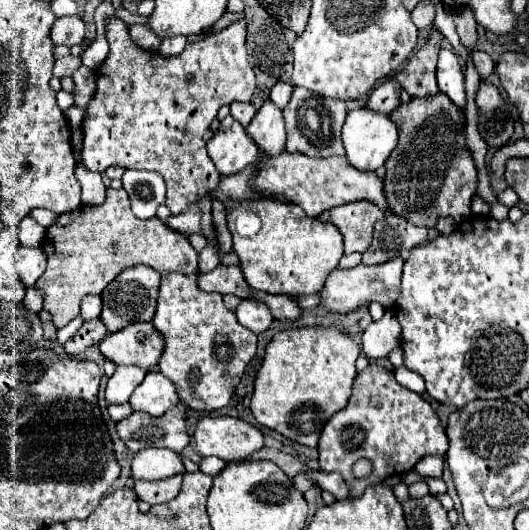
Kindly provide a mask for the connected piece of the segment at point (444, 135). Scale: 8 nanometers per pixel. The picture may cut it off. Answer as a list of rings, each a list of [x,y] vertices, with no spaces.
[[[442,92],[412,100],[402,108],[394,112],[400,140],[386,162],[384,176],[384,192],[390,210],[412,224],[426,228],[434,228],[440,216],[450,216],[456,222],[466,220],[470,216],[470,202],[476,194],[478,172],[466,148],[466,120],[462,112]]]

